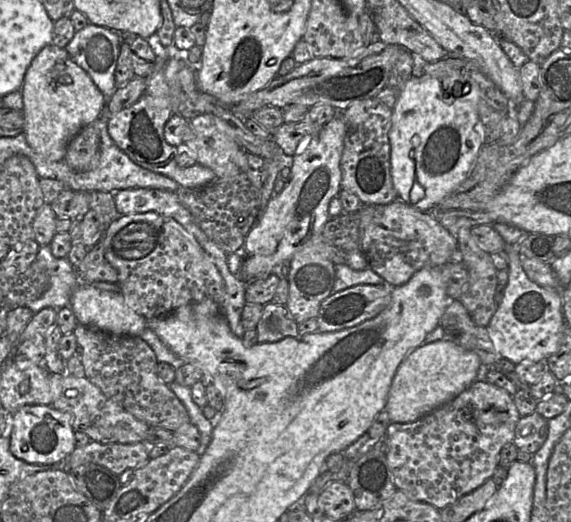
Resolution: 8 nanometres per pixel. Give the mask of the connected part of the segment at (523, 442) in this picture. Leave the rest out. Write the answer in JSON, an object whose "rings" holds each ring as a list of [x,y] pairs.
{"rings":[[[535,411],[519,419],[512,442],[518,450],[534,454],[542,447],[547,435],[548,420]]]}

